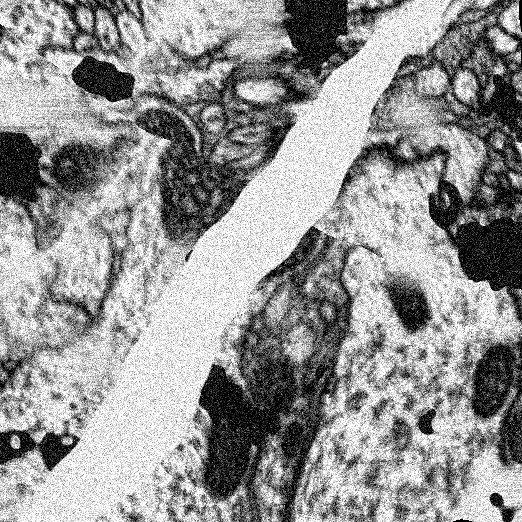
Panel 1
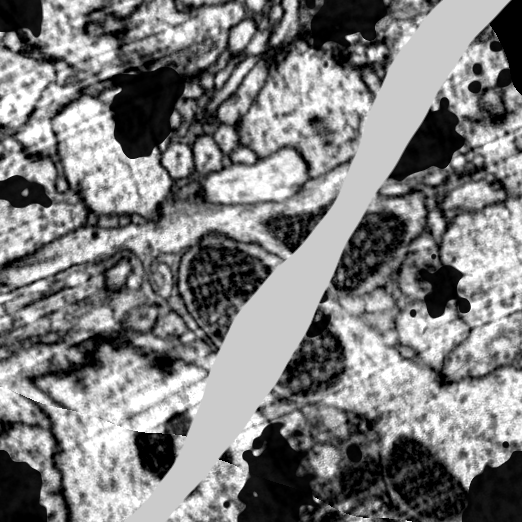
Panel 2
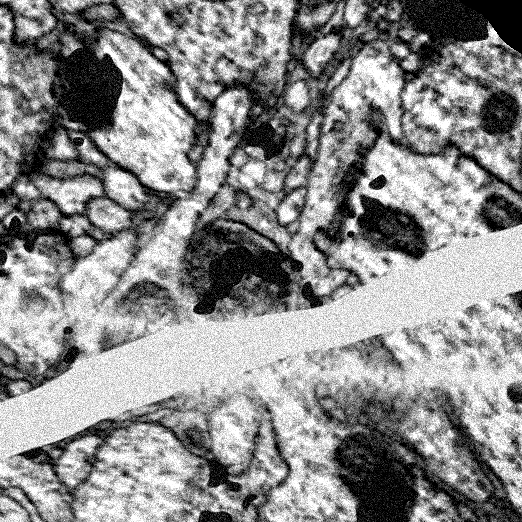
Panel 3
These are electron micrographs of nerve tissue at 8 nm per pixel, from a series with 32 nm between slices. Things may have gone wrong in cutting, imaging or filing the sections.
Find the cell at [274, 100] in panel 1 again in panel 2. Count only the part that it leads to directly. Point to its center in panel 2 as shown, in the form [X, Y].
[115, 277]

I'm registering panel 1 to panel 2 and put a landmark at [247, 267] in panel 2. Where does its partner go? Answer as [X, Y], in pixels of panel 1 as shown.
[175, 159]

